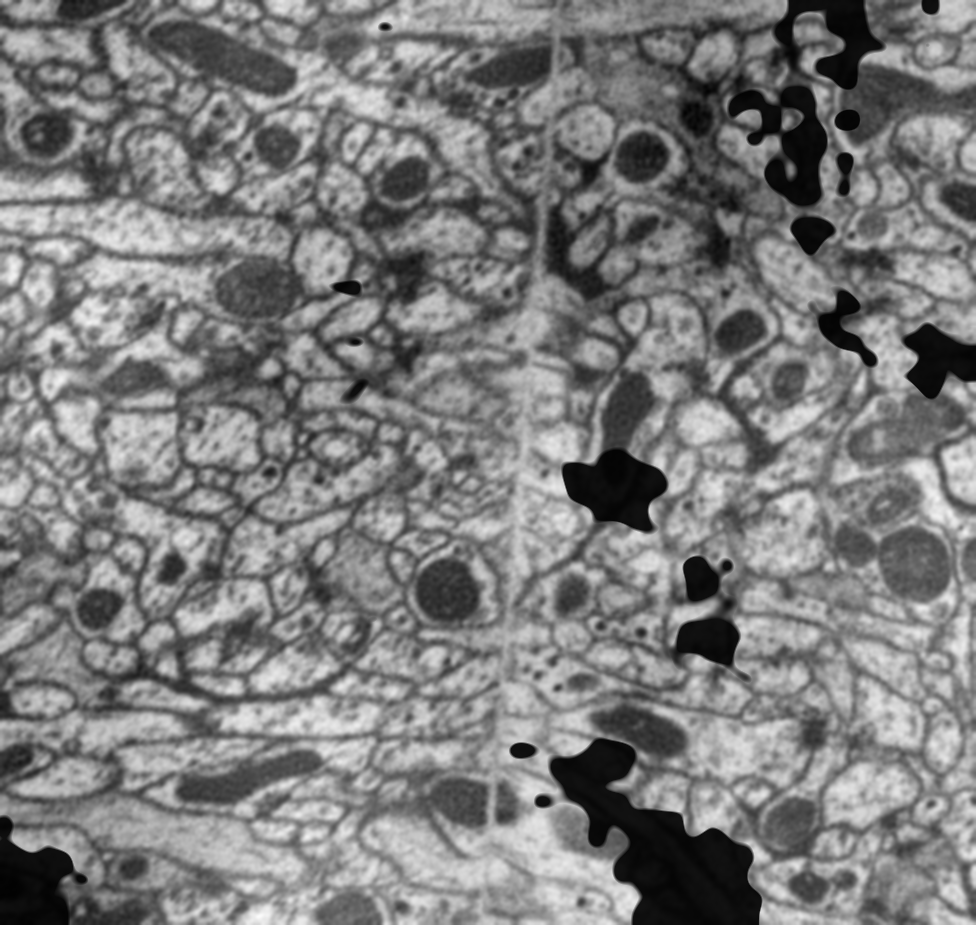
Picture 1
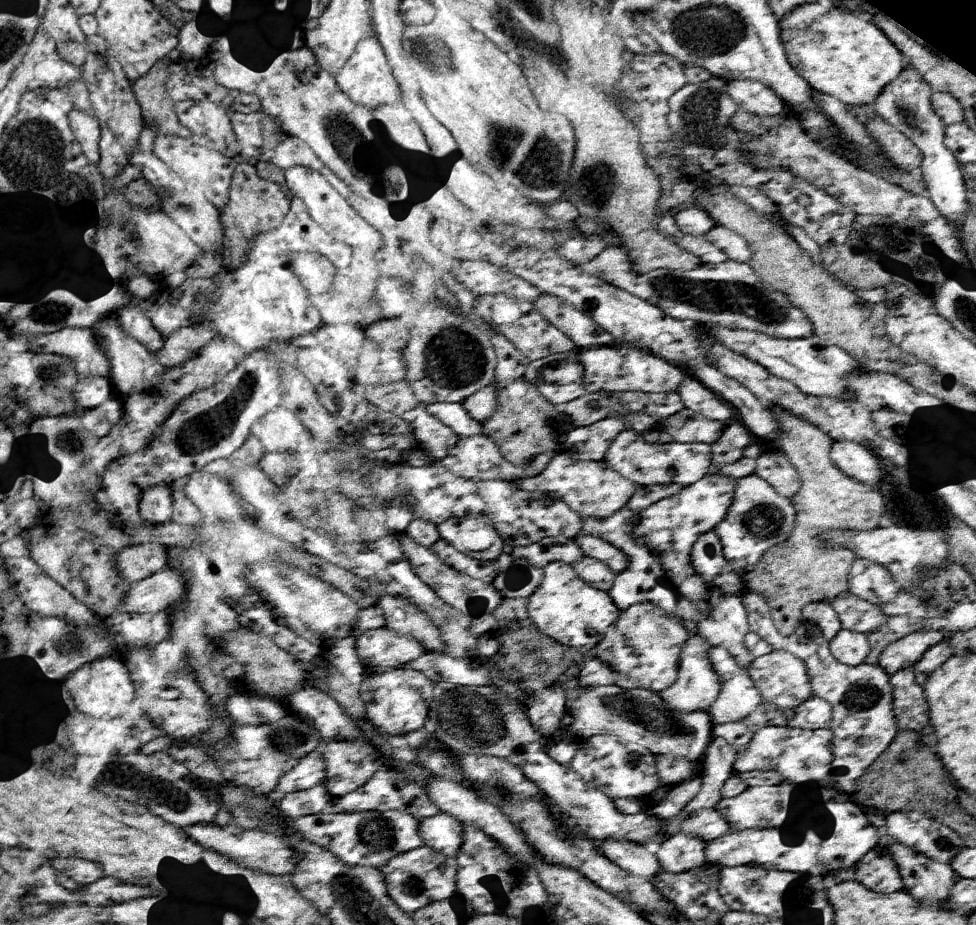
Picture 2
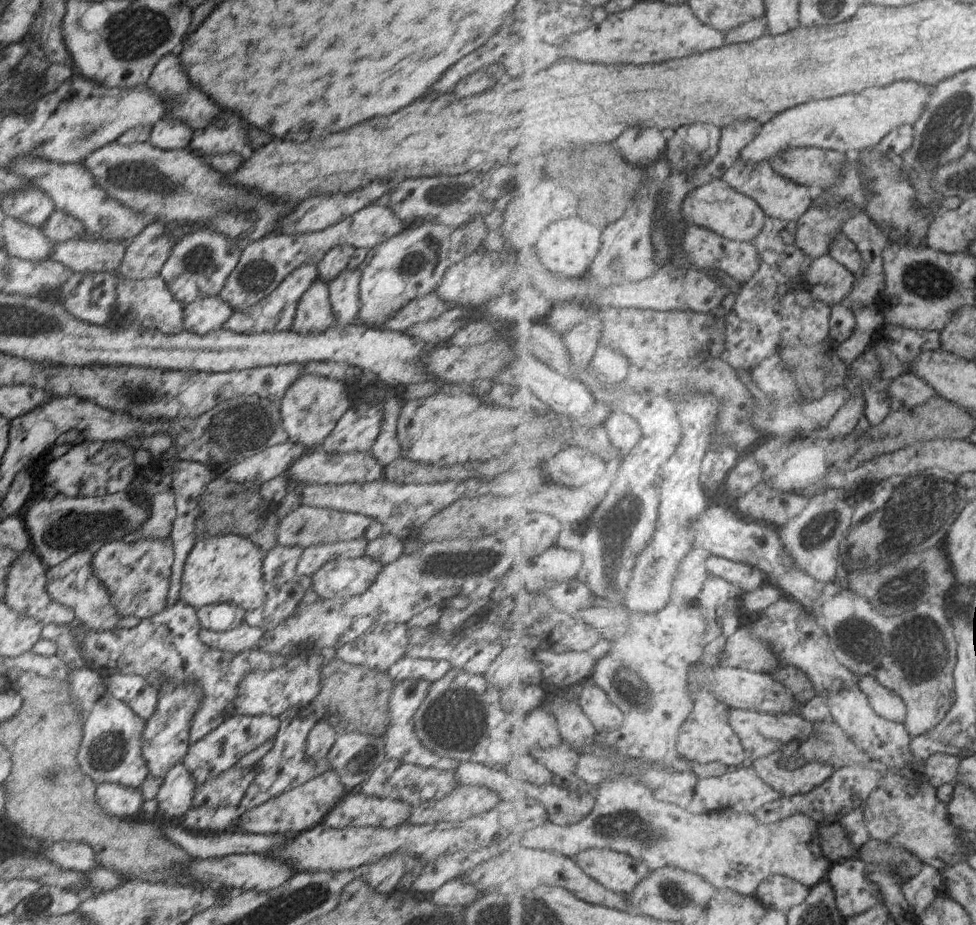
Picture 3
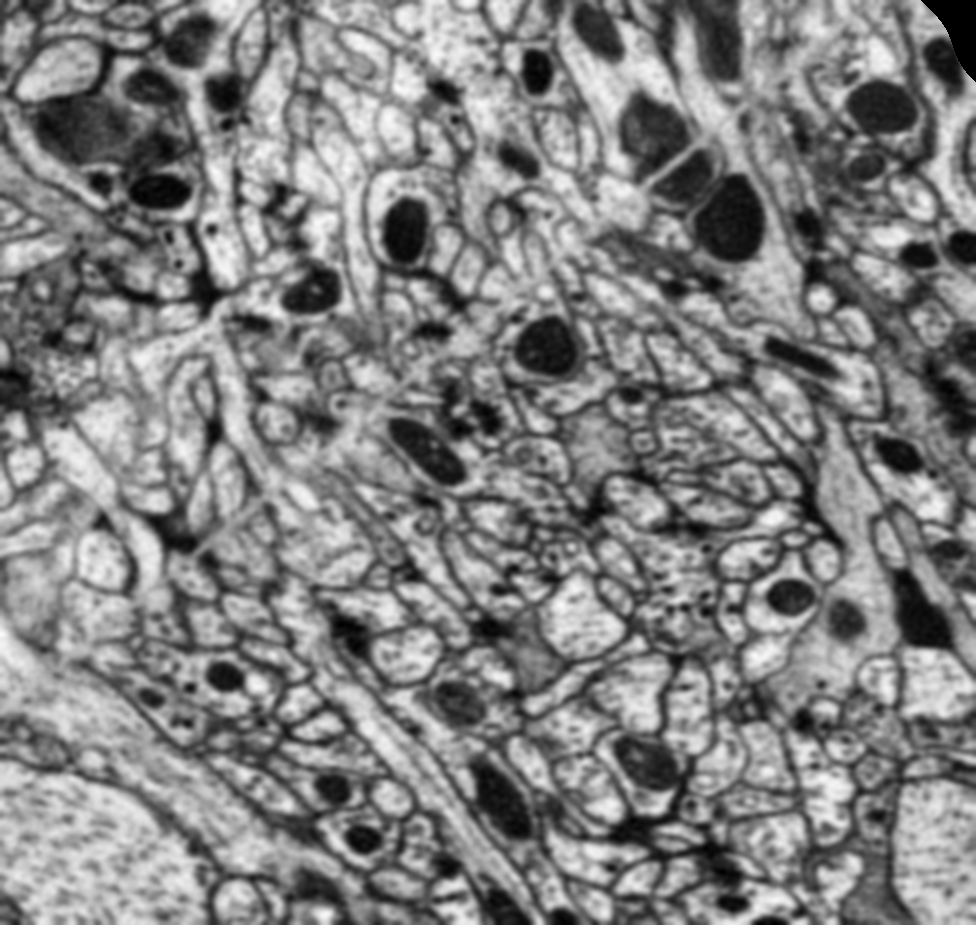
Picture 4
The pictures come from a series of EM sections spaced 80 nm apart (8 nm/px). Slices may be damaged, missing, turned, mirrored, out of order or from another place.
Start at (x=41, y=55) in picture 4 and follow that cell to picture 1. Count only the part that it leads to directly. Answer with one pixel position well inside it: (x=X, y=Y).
(x=973, y=465)

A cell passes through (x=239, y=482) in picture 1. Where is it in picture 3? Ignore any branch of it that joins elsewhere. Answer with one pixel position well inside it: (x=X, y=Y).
(x=280, y=601)

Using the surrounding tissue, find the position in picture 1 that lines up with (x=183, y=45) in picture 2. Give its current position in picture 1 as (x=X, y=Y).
(x=838, y=732)

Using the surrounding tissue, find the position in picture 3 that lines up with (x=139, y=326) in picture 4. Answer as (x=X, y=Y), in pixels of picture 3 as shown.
(x=734, y=424)

